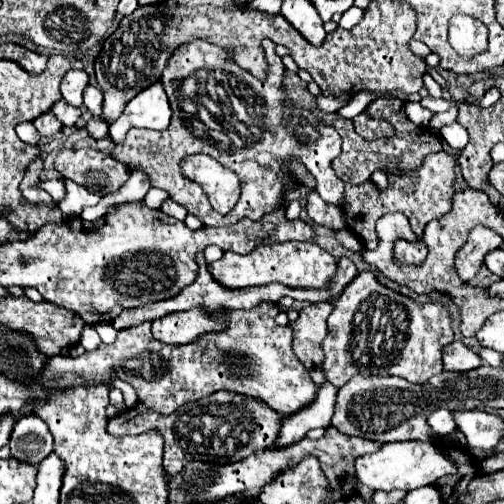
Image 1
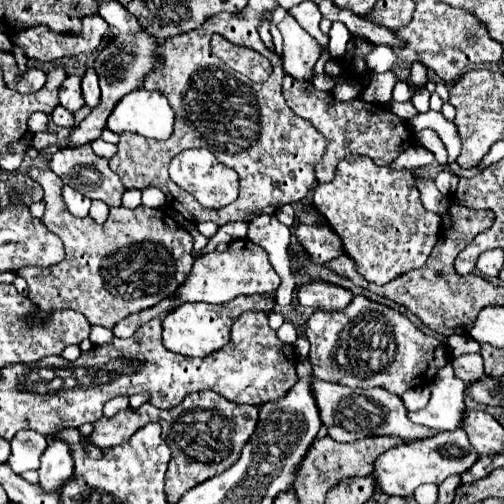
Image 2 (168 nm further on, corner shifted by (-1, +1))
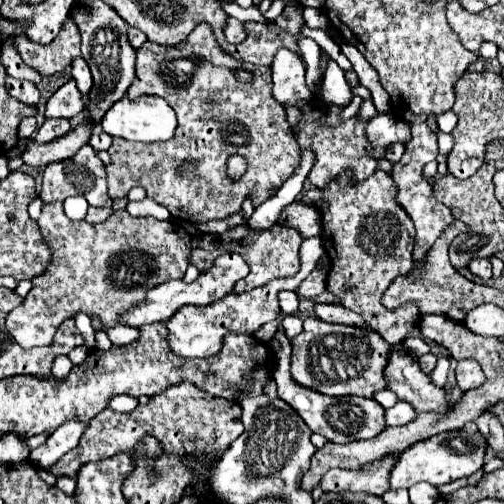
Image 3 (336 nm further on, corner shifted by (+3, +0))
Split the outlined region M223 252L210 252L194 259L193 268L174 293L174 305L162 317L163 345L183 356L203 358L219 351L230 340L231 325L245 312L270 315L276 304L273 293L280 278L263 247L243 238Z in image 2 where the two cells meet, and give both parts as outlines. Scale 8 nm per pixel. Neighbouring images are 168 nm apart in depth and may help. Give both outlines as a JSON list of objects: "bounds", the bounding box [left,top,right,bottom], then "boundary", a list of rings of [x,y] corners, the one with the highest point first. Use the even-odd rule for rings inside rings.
[{"bounds":[170,238,280,311],"boundary":[[[243,238],[235,240],[223,252],[210,252],[199,259],[194,259],[193,268],[183,284],[174,293],[174,305],[170,311],[187,302],[203,302],[206,304],[225,304],[241,295],[273,294],[277,291],[280,278],[267,258],[263,247]]]},{"bounds":[162,294,276,358],"boundary":[[[273,294],[241,295],[225,304],[187,302],[162,317],[163,345],[167,350],[183,356],[203,358],[219,351],[230,340],[231,325],[245,312],[263,312],[270,315],[276,302]]]}]

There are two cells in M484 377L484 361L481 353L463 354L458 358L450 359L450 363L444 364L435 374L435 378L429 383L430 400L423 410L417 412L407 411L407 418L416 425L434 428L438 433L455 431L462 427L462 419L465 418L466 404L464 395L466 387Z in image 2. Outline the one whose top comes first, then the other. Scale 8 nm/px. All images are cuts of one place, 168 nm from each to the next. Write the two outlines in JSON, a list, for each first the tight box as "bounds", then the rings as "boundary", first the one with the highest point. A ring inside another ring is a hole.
[{"bounds":[450,353,484,386],"boundary":[[[481,353],[463,354],[458,358],[450,359],[454,374],[467,386],[484,377],[484,361]]]},{"bounds":[407,363,467,433],"boundary":[[[451,363],[444,364],[429,383],[430,400],[423,410],[407,411],[407,418],[416,425],[434,428],[438,433],[462,427],[467,385],[457,378]]]}]

